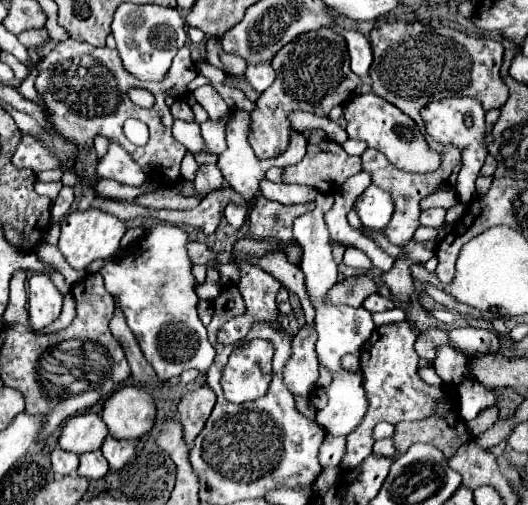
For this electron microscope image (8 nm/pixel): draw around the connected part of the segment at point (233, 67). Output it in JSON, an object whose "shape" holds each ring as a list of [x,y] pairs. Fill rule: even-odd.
{"shape":[[[219,48],[219,60],[221,60],[221,70],[225,74],[243,74],[247,68],[245,60],[241,60],[239,56],[233,56],[233,54],[225,54],[221,48]]]}

